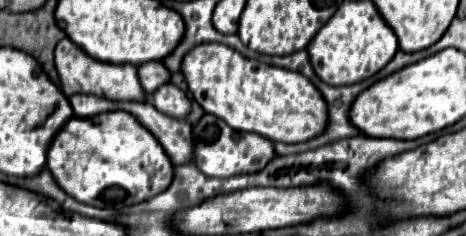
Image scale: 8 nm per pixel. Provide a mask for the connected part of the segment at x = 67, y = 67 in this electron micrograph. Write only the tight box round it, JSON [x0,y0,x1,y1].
[54,38,146,102]

